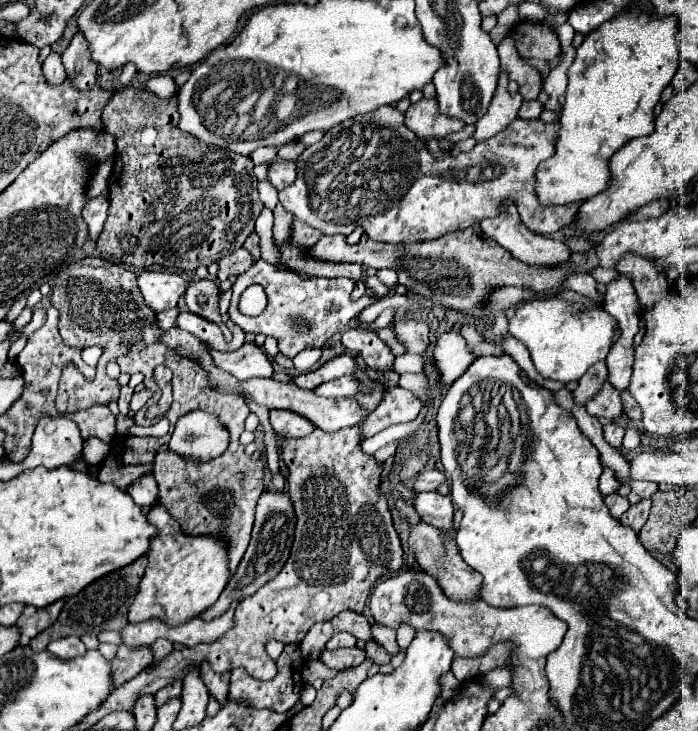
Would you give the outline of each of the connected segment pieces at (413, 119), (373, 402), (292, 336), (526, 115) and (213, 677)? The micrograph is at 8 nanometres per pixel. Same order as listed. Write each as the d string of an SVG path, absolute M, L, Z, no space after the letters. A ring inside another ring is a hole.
M420 99L418 103L412 103L404 115L404 125L414 131L420 141L442 141L450 133L456 133L464 127L460 119L442 115L436 99Z
M356 355L354 359L356 359L356 367L358 367L358 369L354 371L354 377L358 379L360 389L362 389L362 391L358 391L358 393L354 395L354 399L358 399L360 407L364 407L364 411L372 413L372 411L380 405L380 401L382 401L382 397L384 397L384 391L386 391L386 385L378 383L378 381L372 381L372 379L368 377L368 373L366 373L366 363L364 363L362 355Z
M258 259L258 263L254 267L244 271L242 275L238 275L238 279L232 287L232 301L230 301L228 315L246 333L264 333L264 335L276 337L280 351L286 357L294 357L296 353L300 353L304 349L324 347L324 343L334 333L344 331L350 325L350 321L364 307L374 303L374 299L370 299L368 295L364 295L358 301L350 301L350 293L352 293L354 285L356 283L352 283L352 279L320 279L320 277L302 279L298 275L278 271L270 263ZM254 283L260 283L264 287L264 291L268 295L268 305L260 315L246 317L238 311L238 301L240 301L240 295L244 293L244 289Z
M524 101L522 107L520 107L518 117L522 117L522 119L536 119L536 117L540 117L542 109L544 109L544 105L540 101L528 101L528 103Z
M204 663L204 667L200 667L200 675L210 691L210 695L214 695L222 705L226 703L228 699L228 687L230 687L230 671L224 671L224 673L214 673L210 671L208 663Z

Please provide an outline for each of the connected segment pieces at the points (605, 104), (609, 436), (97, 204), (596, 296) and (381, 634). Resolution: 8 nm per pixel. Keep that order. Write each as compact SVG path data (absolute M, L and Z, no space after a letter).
M642 7L624 11L602 23L598 29L588 33L582 45L576 49L576 57L568 69L566 105L560 117L560 137L556 143L556 155L542 161L536 169L536 195L542 205L560 205L570 201L582 201L594 197L606 189L610 179L608 161L610 157L630 139L650 135L654 131L654 107L660 101L664 87L676 73L680 55L676 47L676 33L680 21L674 15L658 17Z
M616 423L604 425L604 439L606 439L612 447L620 449L620 447L622 447L622 437L624 437L624 429L622 429L620 425L616 425Z
M108 194L88 200L82 210L82 218L88 225L90 239L97 242L102 232L104 223L108 216L109 199Z
M568 275L568 279L564 279L564 287L572 289L588 299L592 299L594 303L602 303L604 295L598 293L596 289L596 281L592 275Z
M372 623L372 635L376 637L376 641L380 641L392 655L396 655L400 651L398 643L396 643L396 631L390 627L380 627L380 623Z

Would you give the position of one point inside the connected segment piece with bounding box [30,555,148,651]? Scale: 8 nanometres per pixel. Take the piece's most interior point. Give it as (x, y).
(102, 606)

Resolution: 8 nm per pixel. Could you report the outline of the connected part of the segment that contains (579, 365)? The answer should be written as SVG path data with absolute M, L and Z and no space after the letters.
M560 299L526 301L510 319L510 335L530 351L532 363L540 377L560 381L564 385L578 381L590 365L606 359L614 329L616 319L612 319L606 311L590 311L580 303L568 303Z

